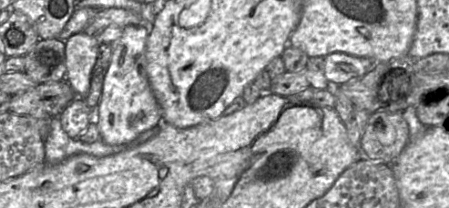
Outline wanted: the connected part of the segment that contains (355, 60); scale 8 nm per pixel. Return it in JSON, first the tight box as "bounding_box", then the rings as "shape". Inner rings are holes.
{"bounding_box":[324,52,375,85],"shape":[[[335,52],[324,57],[324,75],[329,84],[342,85],[359,79],[370,71],[375,62],[370,58]]]}

